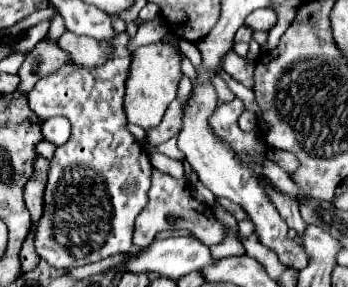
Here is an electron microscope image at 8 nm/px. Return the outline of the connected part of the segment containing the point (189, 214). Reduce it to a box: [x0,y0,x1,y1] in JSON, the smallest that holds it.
[133,170,227,248]

